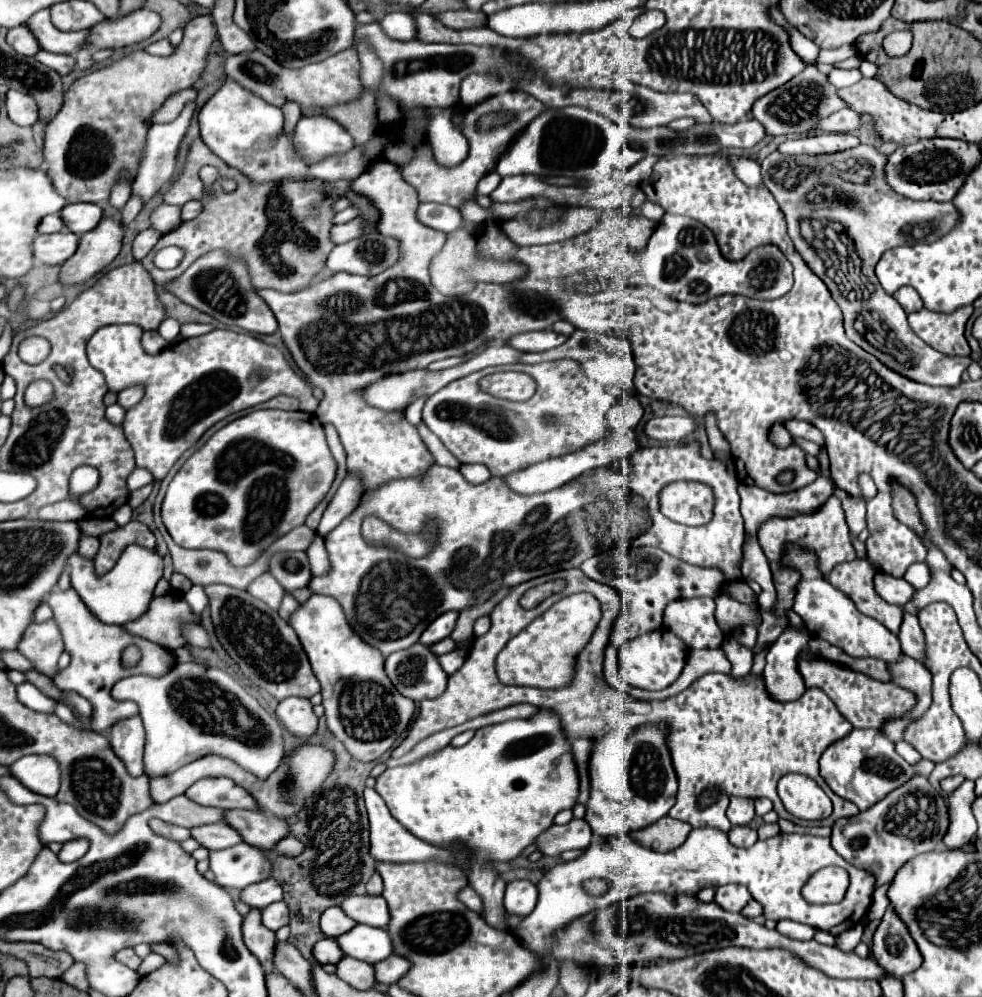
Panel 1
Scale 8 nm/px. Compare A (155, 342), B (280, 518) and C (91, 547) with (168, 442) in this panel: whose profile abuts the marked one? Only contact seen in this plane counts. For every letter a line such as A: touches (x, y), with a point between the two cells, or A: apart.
A: touches (149, 353)
B: touches (306, 411)
C: apart

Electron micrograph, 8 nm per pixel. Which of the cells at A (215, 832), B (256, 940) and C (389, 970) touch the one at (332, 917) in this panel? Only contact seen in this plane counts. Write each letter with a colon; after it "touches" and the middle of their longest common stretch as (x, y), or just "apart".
A: apart
B: apart
C: apart

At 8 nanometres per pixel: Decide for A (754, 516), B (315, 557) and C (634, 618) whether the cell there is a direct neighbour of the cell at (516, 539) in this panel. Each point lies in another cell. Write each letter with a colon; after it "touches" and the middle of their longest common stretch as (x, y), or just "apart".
A: touches (739, 508)
B: touches (328, 560)
C: touches (693, 563)

